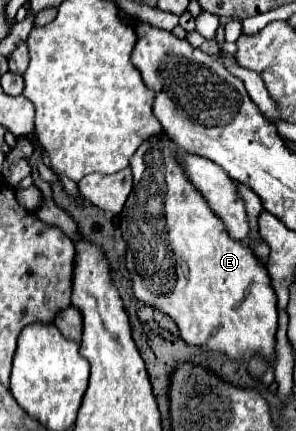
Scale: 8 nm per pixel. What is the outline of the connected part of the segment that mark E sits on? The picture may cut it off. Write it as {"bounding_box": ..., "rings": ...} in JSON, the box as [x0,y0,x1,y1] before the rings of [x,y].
{"bounding_box":[120,134,278,360],"rings":[[[156,134],[156,136],[150,136],[148,140],[144,140],[144,144],[134,152],[132,160],[130,160],[130,168],[132,168],[132,176],[134,176],[134,188],[124,204],[124,210],[120,214],[120,230],[122,230],[122,238],[126,240],[128,244],[128,252],[126,252],[126,266],[128,266],[128,272],[132,276],[132,284],[134,284],[134,296],[154,308],[158,308],[160,312],[168,314],[180,328],[180,336],[184,338],[184,342],[192,344],[192,346],[204,346],[212,352],[222,352],[224,356],[232,358],[232,360],[238,360],[242,356],[262,356],[266,360],[274,360],[274,338],[276,338],[276,328],[278,328],[278,312],[276,312],[276,294],[270,286],[270,276],[266,272],[266,268],[256,260],[256,256],[252,254],[250,246],[234,240],[228,236],[226,232],[226,226],[224,222],[212,212],[212,208],[206,204],[204,196],[194,188],[194,184],[188,180],[186,176],[186,170],[184,166],[178,162],[176,158],[176,150],[174,150],[174,144],[170,142],[168,136],[162,134]]]}

